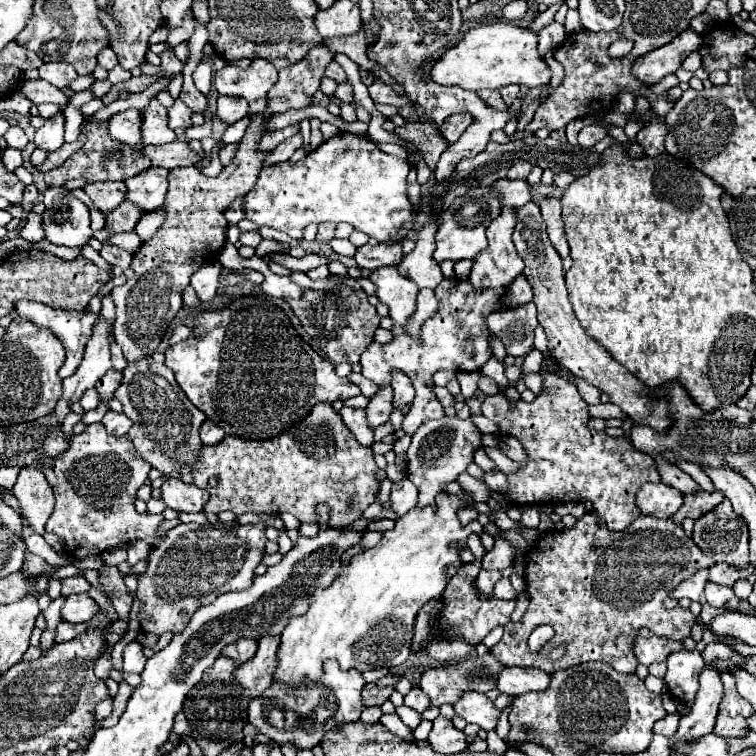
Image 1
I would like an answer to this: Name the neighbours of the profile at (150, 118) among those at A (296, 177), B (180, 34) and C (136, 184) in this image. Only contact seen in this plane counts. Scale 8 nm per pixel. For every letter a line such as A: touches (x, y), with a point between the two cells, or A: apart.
A: apart
B: apart
C: apart

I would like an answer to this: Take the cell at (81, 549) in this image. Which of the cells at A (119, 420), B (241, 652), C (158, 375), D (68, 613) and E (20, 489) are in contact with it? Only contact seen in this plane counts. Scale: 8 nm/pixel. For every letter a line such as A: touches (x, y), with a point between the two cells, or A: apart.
A: touches (111, 433)
B: apart
C: touches (138, 453)
D: apart
E: touches (53, 508)

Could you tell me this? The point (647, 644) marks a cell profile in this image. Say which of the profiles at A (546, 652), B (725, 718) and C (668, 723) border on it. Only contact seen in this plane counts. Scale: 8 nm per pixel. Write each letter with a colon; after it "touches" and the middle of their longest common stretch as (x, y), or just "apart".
A: touches (653, 633)
B: apart
C: apart

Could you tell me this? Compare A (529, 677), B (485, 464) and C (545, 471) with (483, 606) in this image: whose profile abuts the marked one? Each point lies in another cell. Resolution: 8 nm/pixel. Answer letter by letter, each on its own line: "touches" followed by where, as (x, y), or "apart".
A: apart
B: apart
C: apart

